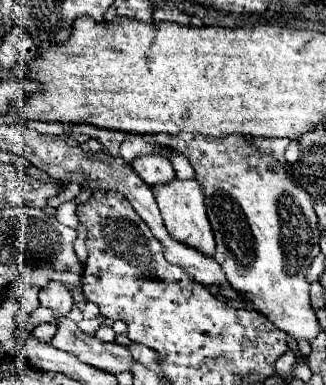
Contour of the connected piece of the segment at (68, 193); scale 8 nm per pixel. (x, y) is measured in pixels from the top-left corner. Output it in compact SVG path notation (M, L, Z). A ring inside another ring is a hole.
M69 182L69 184L65 184L65 186L63 186L63 192L61 192L61 194L57 194L57 196L53 196L47 204L49 204L49 206L53 206L53 208L57 208L57 206L61 206L63 202L73 200L79 192L81 192L81 186L79 186L79 184Z

